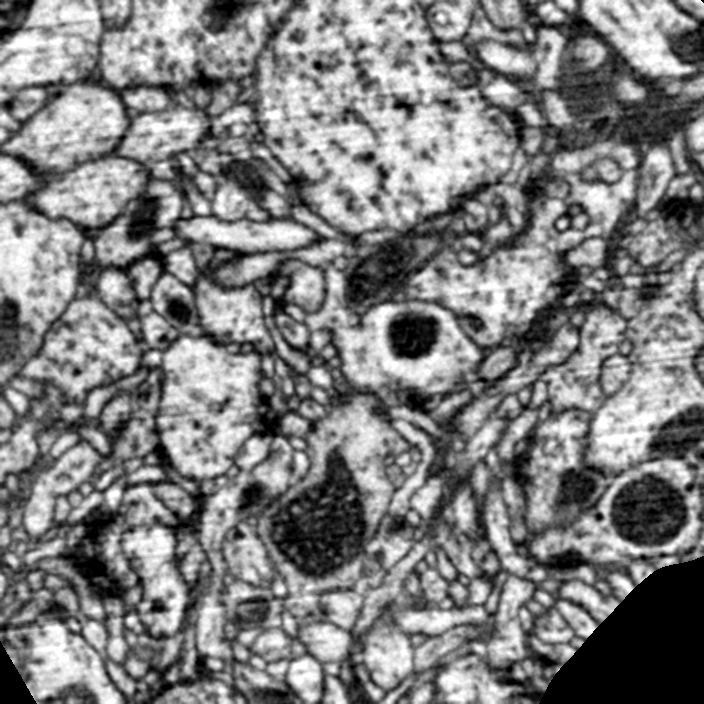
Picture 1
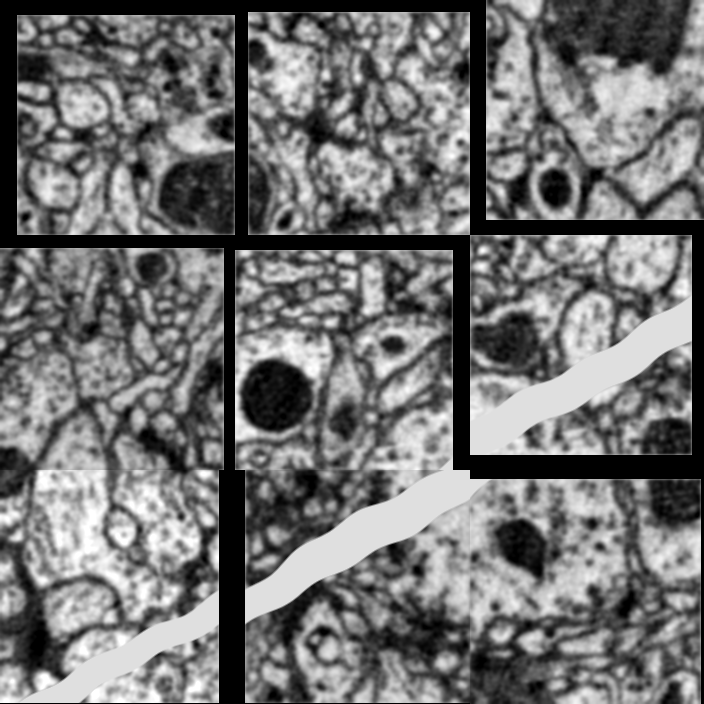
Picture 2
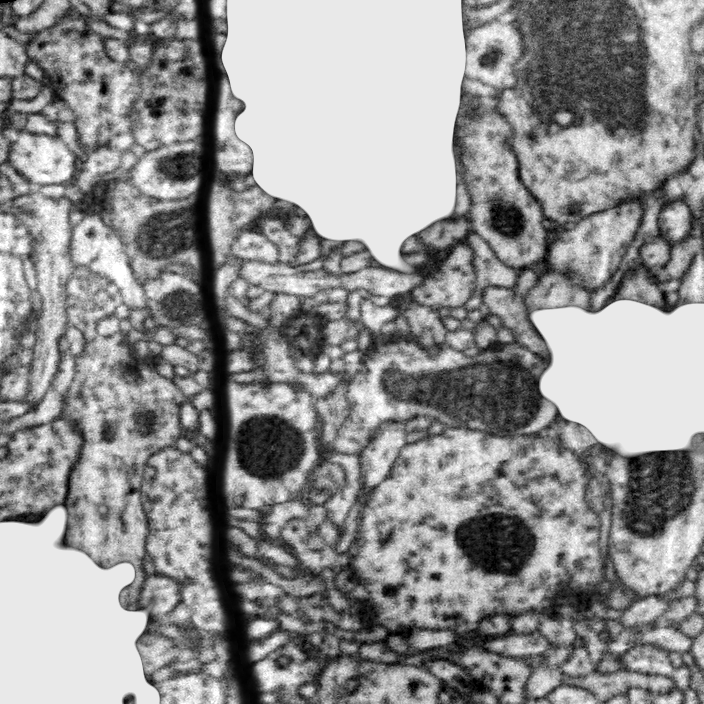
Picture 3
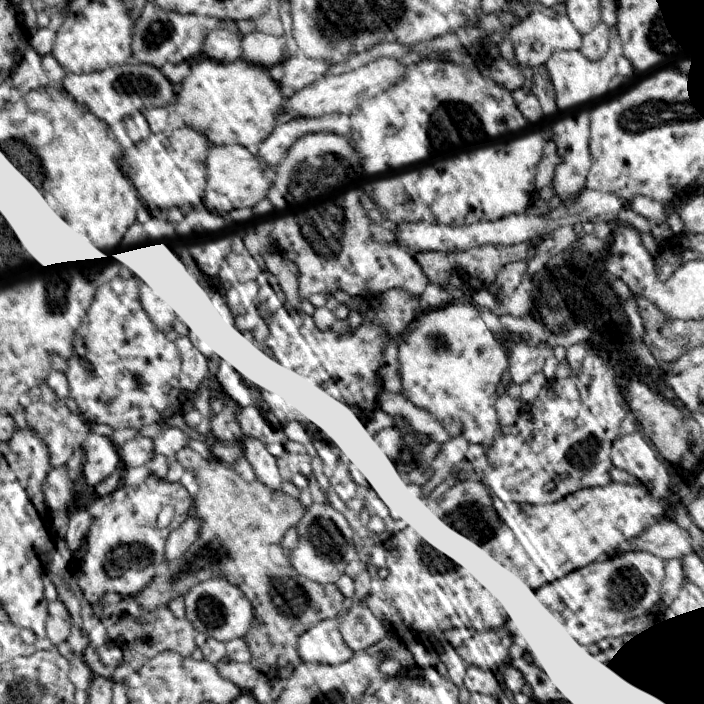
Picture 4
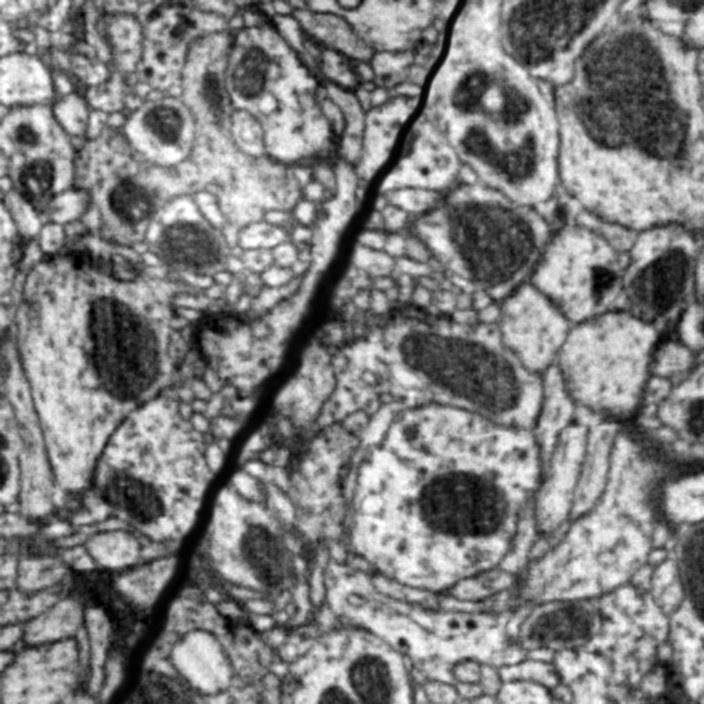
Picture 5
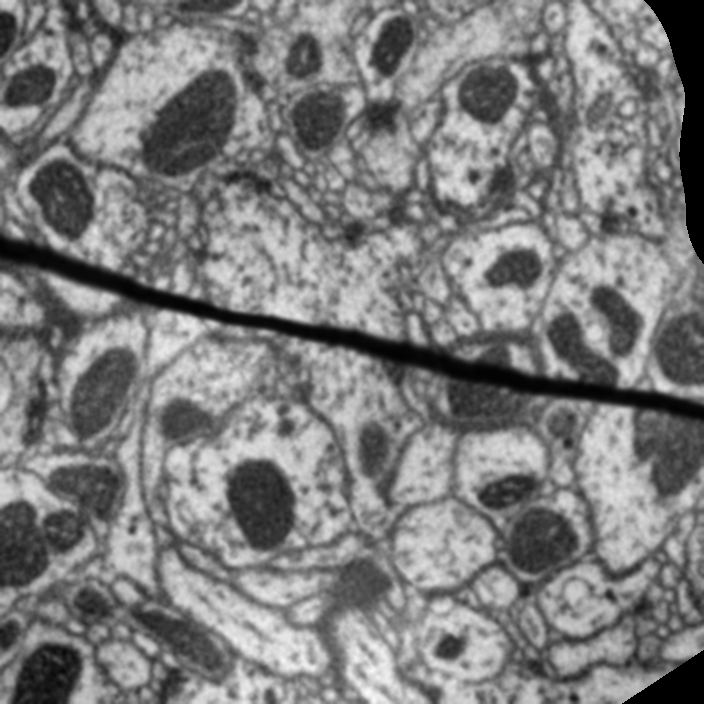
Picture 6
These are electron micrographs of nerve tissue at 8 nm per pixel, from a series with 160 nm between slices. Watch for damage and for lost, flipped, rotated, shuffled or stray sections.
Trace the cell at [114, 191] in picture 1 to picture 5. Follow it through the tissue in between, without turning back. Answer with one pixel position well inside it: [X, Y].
[533, 329]

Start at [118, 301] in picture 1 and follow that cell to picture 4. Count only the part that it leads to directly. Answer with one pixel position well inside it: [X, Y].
[160, 308]

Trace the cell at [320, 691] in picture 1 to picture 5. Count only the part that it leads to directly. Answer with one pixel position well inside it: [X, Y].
[20, 78]

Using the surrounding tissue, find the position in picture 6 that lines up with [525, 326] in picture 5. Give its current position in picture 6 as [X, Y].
[445, 454]

